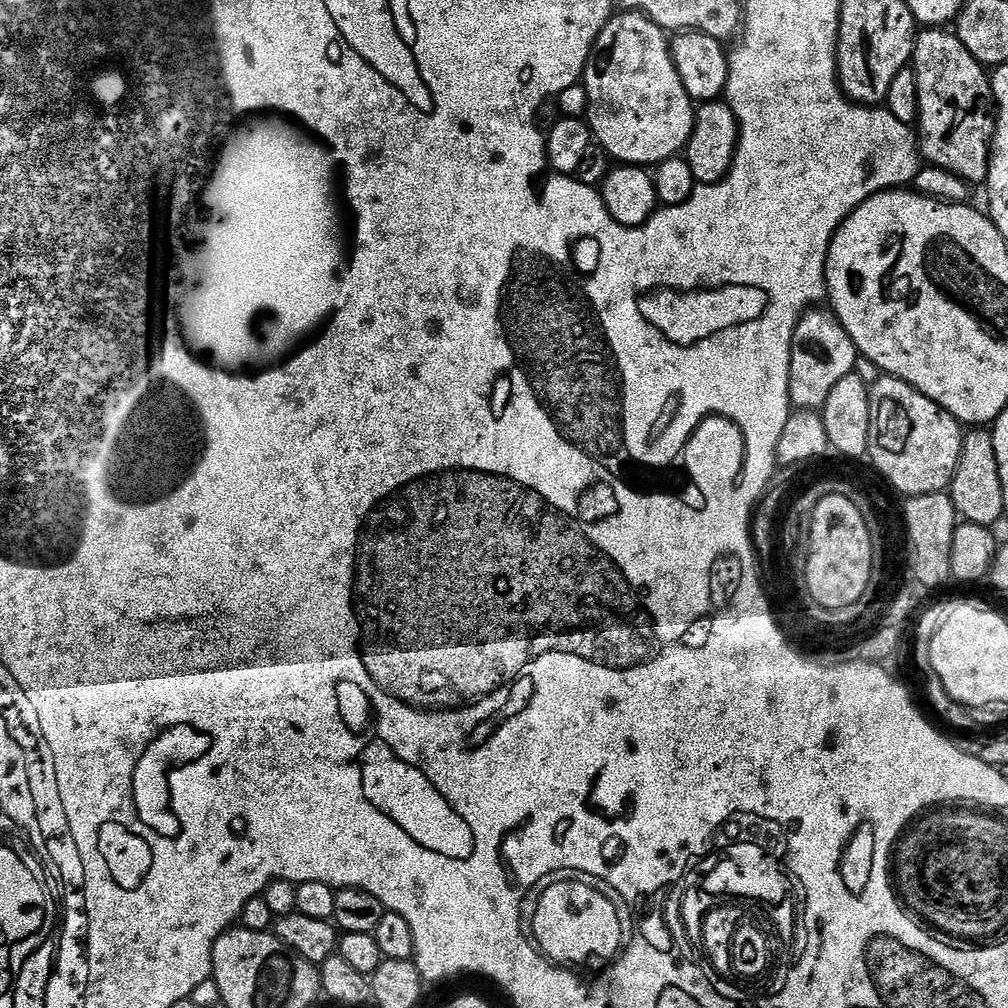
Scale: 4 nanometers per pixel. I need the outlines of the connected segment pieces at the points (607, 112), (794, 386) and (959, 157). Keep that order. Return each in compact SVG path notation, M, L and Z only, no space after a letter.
M625 11L623 15L613 15L612 19L609 20L602 30L602 34L596 39L596 44L592 47L592 53L588 59L588 65L584 68L582 83L588 95L586 123L592 130L595 143L603 148L613 161L624 166L657 166L664 160L679 157L687 149L688 139L692 137L692 130L696 121L696 108L694 107L694 101L686 94L686 86L682 86L682 78L678 78L678 70L672 61L670 40L665 29L659 28L654 21L648 19L647 16L641 16L639 12Z
M824 306L809 308L792 335L792 361L788 379L788 397L792 399L792 408L806 412L823 409L826 398L830 398L830 390L834 390L834 386L838 386L846 374L857 371L857 368L856 344L840 325L835 312Z
M928 26L916 37L916 48L912 51L910 67L916 73L916 81L918 82L918 106L920 107L920 115L918 117L918 143L920 145L921 157L931 167L946 170L950 174L962 178L969 186L976 186L976 184L983 185L988 178L988 159L992 153L992 135L996 133L996 99L992 93L992 82L985 65L978 63L974 58L974 54L970 54L970 50L966 50L966 46L962 46L962 42L957 38L955 31L945 30L940 26Z

